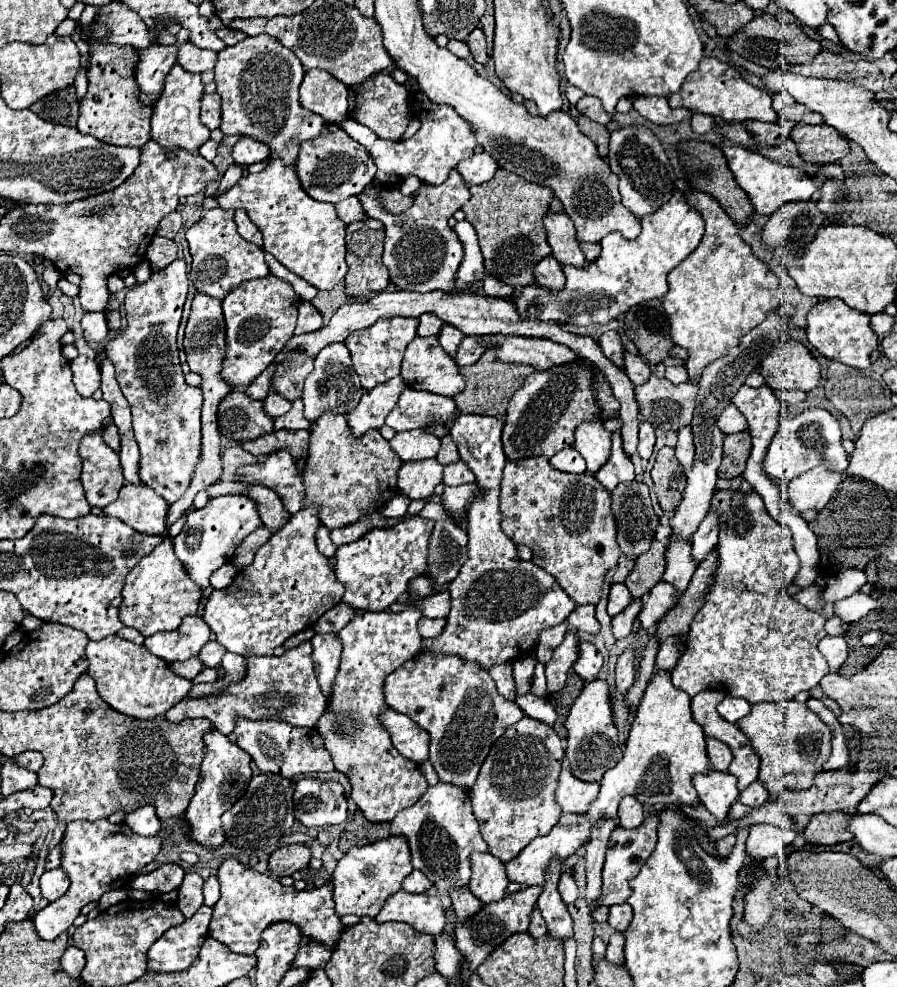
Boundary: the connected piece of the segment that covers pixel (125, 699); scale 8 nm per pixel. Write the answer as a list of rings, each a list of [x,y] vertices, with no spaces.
[[[117,634],[107,636],[103,640],[91,640],[87,644],[87,660],[89,660],[87,674],[97,682],[99,696],[113,710],[129,718],[151,720],[163,716],[169,708],[181,702],[193,688],[193,682],[173,674],[173,670],[165,660],[147,652],[145,646],[127,642]]]

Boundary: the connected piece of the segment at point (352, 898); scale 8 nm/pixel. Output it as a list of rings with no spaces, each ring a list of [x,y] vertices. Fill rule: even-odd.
[[[391,836],[387,840],[373,842],[369,846],[351,848],[333,872],[333,900],[337,916],[357,914],[375,918],[385,902],[401,890],[401,882],[413,872],[409,846],[403,836]]]

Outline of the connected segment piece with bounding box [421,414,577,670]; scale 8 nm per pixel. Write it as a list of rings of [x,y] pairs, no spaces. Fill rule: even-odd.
[[[461,414],[451,424],[449,434],[459,448],[461,460],[477,476],[479,496],[467,512],[469,558],[459,570],[459,576],[449,584],[453,602],[443,634],[439,634],[439,638],[425,638],[421,644],[425,652],[459,656],[485,670],[495,664],[531,656],[537,648],[539,634],[565,622],[577,608],[575,600],[569,598],[551,574],[533,562],[517,558],[515,544],[499,526],[499,482],[507,462],[501,446],[501,428],[503,420],[475,414]]]

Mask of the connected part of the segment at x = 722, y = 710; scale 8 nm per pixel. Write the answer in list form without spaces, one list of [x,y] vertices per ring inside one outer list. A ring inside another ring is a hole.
[[[725,696],[723,702],[717,706],[717,710],[727,722],[739,722],[743,716],[747,716],[751,712],[751,704],[747,704],[747,700],[743,700],[743,698]]]

